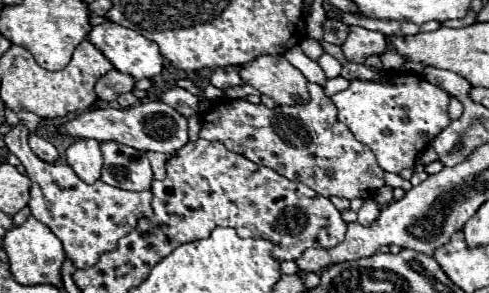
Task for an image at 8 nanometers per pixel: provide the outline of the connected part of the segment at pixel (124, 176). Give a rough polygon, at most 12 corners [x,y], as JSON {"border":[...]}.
{"border":[[101,143],[101,181],[127,191],[151,187],[145,153]]}

